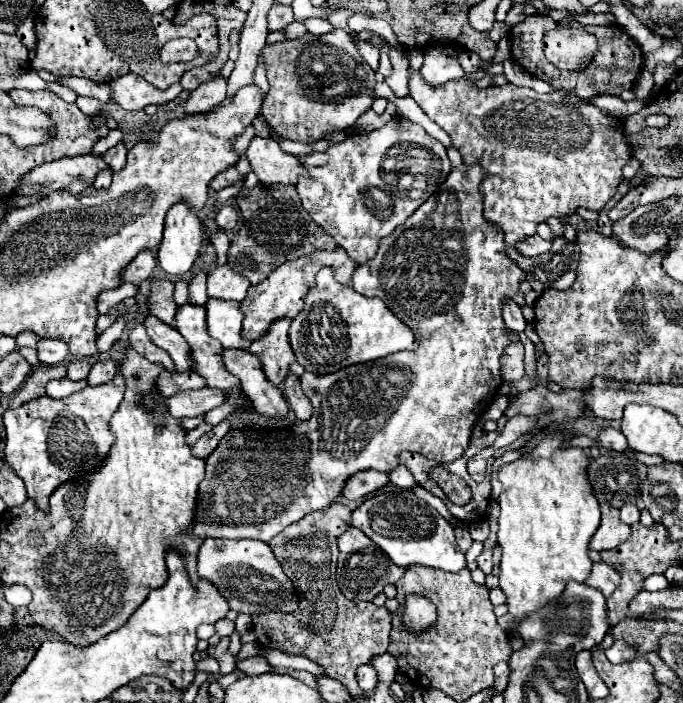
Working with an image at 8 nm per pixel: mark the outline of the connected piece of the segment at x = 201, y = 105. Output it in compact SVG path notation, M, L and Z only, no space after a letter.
M214 74L206 82L202 82L194 92L190 92L190 98L186 102L186 114L196 114L204 110L212 110L212 106L218 106L226 96L226 78L222 74Z

